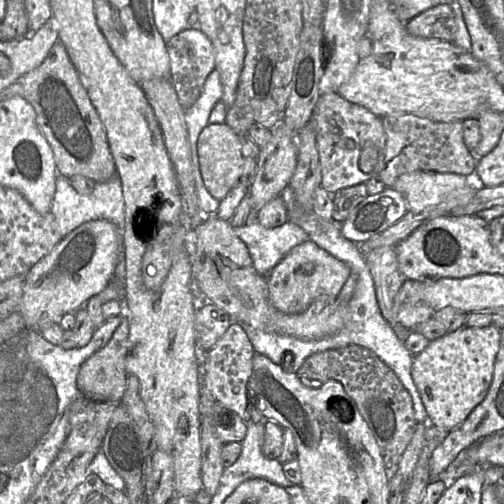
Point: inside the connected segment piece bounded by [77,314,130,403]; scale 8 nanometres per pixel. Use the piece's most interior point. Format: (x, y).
(103, 377)

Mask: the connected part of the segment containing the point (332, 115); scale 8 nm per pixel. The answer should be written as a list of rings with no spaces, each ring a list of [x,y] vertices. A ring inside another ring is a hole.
[[[331,92],[320,95],[312,113],[312,123],[316,133],[317,150],[321,168],[321,186],[330,194],[365,183],[378,176],[384,169],[386,134],[383,119],[360,106]],[[352,139],[356,147],[352,150],[346,147],[346,141]],[[367,142],[372,142],[379,151],[378,164],[372,172],[363,172],[359,166],[361,153]]]

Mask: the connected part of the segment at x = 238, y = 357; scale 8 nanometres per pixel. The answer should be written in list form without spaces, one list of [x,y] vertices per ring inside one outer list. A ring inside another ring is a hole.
[[[233,322],[215,345],[207,351],[202,366],[202,384],[211,393],[215,401],[234,411],[246,423],[252,423],[249,411],[247,384],[252,373],[253,345],[243,329],[243,325]]]

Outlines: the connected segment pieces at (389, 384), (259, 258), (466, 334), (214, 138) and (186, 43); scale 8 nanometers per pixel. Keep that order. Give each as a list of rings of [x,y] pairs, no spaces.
[[[350,345],[310,356],[297,375],[301,382],[313,387],[328,380],[341,383],[372,431],[388,474],[398,473],[401,458],[413,438],[418,422],[412,397],[391,368],[373,351],[362,346]]]
[[[252,209],[247,223],[235,227],[234,231],[246,245],[256,271],[267,277],[293,247],[309,240],[309,237],[293,222],[288,221],[282,226],[268,229],[257,221],[256,216]]]
[[[463,327],[431,341],[424,351],[414,357],[411,375],[427,411],[428,425],[434,425],[450,432],[460,426],[485,399],[492,384],[500,341],[501,330],[496,327]]]
[[[225,123],[208,124],[198,138],[198,157],[204,183],[209,193],[222,201],[240,182],[244,157],[239,136]]]
[[[187,28],[173,36],[166,43],[166,48],[170,62],[170,75],[166,78],[171,81],[179,103],[186,110],[196,102],[206,78],[215,68],[213,45],[201,30]]]

